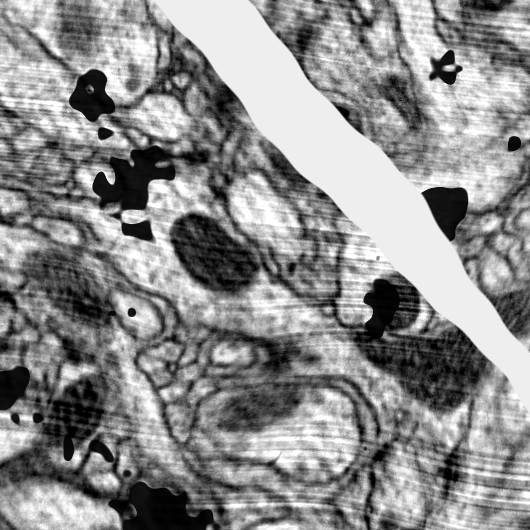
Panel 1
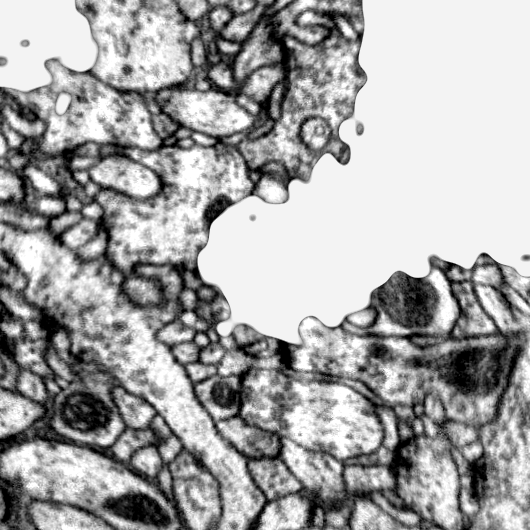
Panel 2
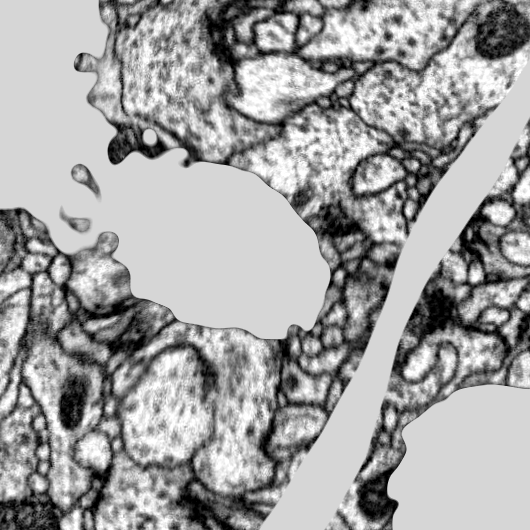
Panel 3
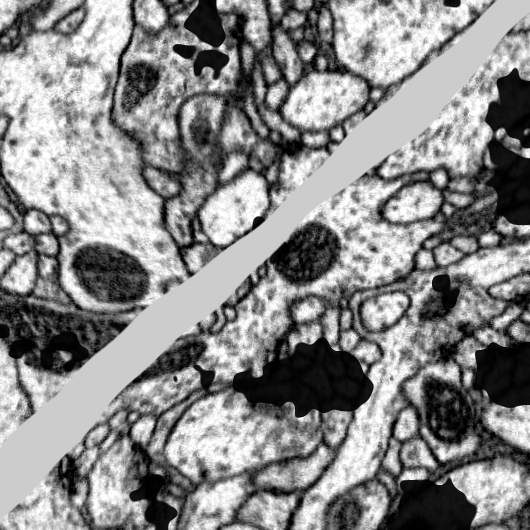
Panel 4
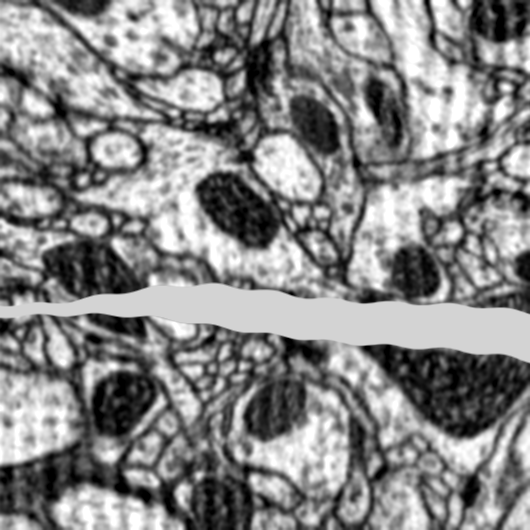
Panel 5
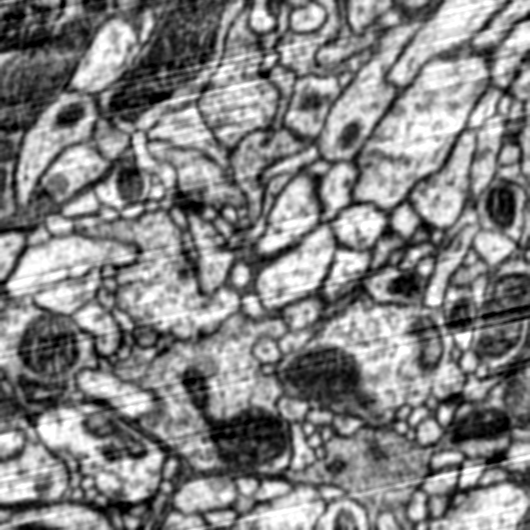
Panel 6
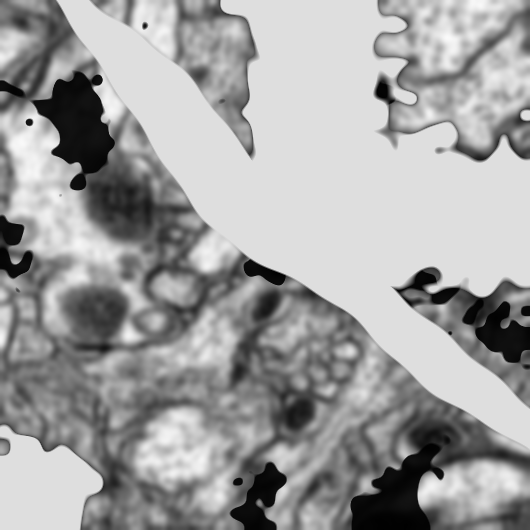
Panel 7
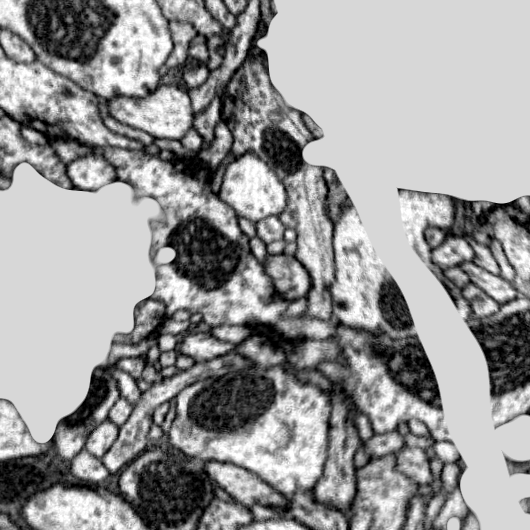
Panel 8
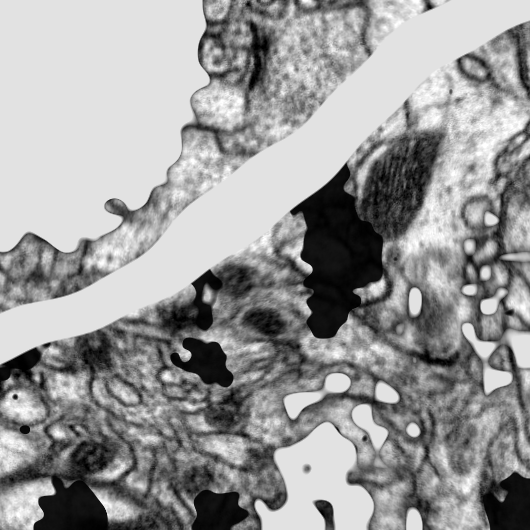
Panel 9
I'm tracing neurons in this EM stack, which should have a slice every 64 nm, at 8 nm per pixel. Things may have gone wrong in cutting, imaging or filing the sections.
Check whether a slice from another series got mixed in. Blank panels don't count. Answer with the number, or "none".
6

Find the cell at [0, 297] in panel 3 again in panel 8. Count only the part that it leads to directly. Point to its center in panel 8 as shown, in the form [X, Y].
[485, 259]

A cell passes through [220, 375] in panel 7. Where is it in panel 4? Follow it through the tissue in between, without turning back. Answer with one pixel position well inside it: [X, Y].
[334, 244]

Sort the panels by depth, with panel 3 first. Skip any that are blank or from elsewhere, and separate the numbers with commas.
3, 9, 7, 2, 4, 1, 5, 8

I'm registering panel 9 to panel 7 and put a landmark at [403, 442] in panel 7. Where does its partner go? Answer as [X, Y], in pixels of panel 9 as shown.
[125, 452]

